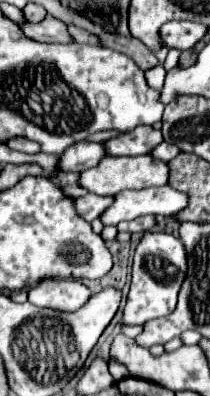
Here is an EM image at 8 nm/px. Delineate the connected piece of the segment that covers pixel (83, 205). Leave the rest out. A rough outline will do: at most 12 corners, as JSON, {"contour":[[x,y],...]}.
{"contour":[[114,196],[76,198],[78,214],[94,222],[112,206]]}

